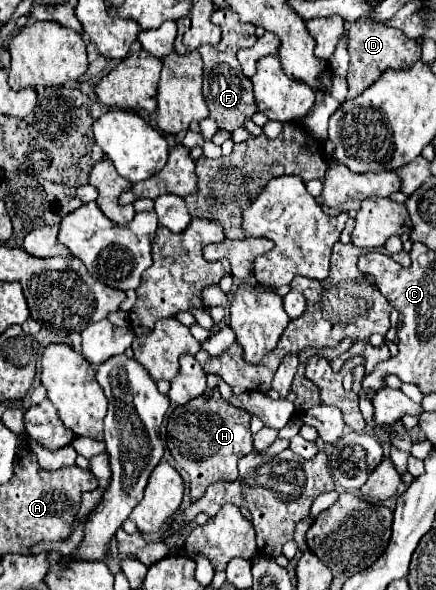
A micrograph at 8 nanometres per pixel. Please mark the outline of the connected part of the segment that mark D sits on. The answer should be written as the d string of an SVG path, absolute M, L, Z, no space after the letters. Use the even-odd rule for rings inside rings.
M358 19L348 25L348 51L350 51L350 69L348 69L348 99L358 97L366 87L370 87L386 69L406 69L420 61L420 45L414 39L408 39L402 31L372 23L370 19Z

